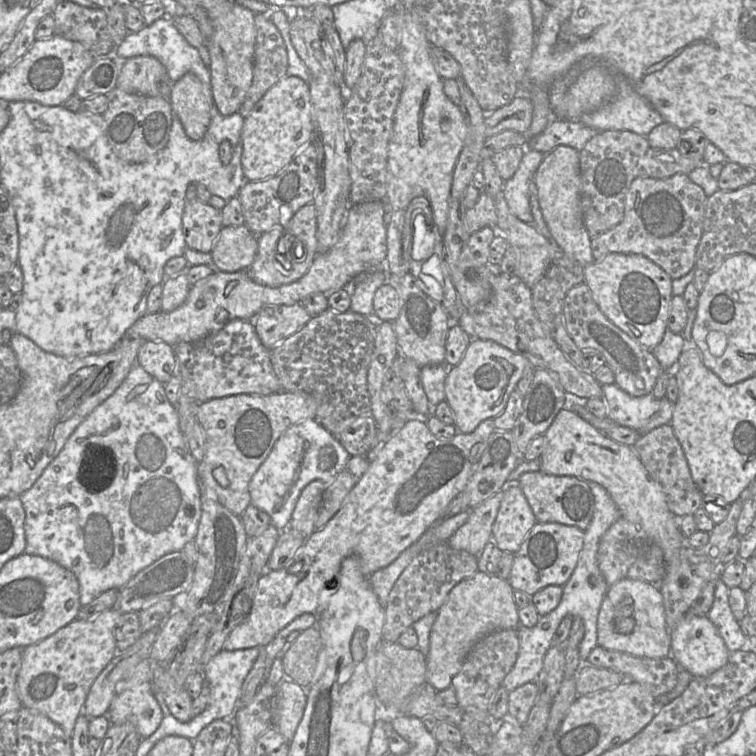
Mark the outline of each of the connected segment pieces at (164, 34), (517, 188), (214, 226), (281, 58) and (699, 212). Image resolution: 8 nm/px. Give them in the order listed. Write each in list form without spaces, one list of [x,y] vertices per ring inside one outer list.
[[[162,17],[140,31],[128,32],[117,48],[117,55],[124,60],[141,55],[153,56],[165,66],[173,83],[190,72],[198,77],[203,86],[211,89],[210,71],[203,63],[198,49],[187,42],[169,18]]]
[[[525,148],[518,169],[503,185],[502,194],[510,211],[527,224],[533,223],[529,203],[530,185],[545,155],[532,148]]]
[[[199,199],[186,201],[182,229],[187,247],[209,253],[222,229],[221,211]]]
[[[268,14],[254,16],[256,42],[252,84],[238,113],[246,118],[255,104],[287,75],[288,55],[284,40]]]
[[[686,174],[666,179],[635,178],[625,197],[624,216],[610,230],[591,239],[594,260],[610,253],[643,255],[663,269],[672,280],[696,270],[696,252],[703,233],[708,197]]]

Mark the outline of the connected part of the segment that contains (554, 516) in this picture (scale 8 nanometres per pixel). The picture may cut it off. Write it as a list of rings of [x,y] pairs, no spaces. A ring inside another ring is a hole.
[[[541,471],[523,473],[518,481],[537,522],[560,523],[575,526],[584,531],[588,527],[594,510],[594,497],[587,483],[572,476],[556,476]]]

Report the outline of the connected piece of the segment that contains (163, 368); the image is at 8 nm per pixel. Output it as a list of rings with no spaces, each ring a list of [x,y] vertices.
[[[144,341],[139,348],[136,362],[163,384],[177,375],[174,348],[164,341]]]

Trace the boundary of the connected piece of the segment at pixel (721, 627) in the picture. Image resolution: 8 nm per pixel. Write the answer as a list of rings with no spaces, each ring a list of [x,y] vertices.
[[[721,579],[716,581],[714,601],[707,617],[716,626],[729,652],[750,649],[752,640],[742,632],[739,621],[729,605],[729,588]]]

